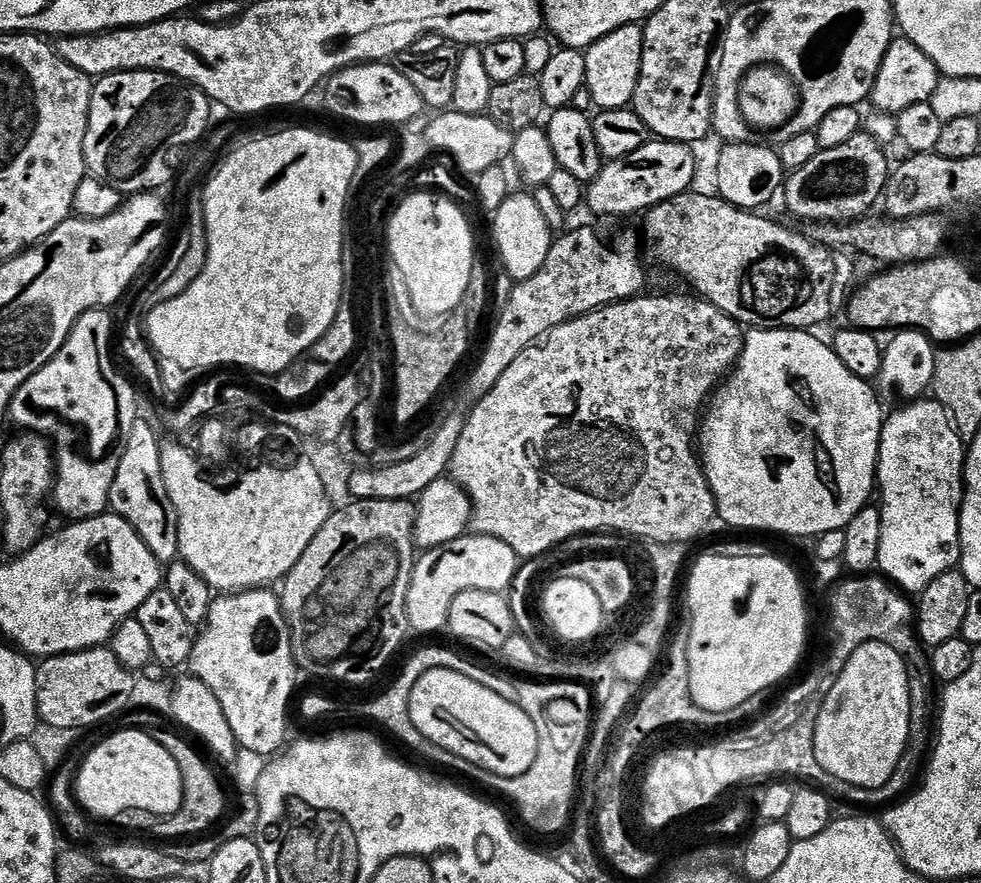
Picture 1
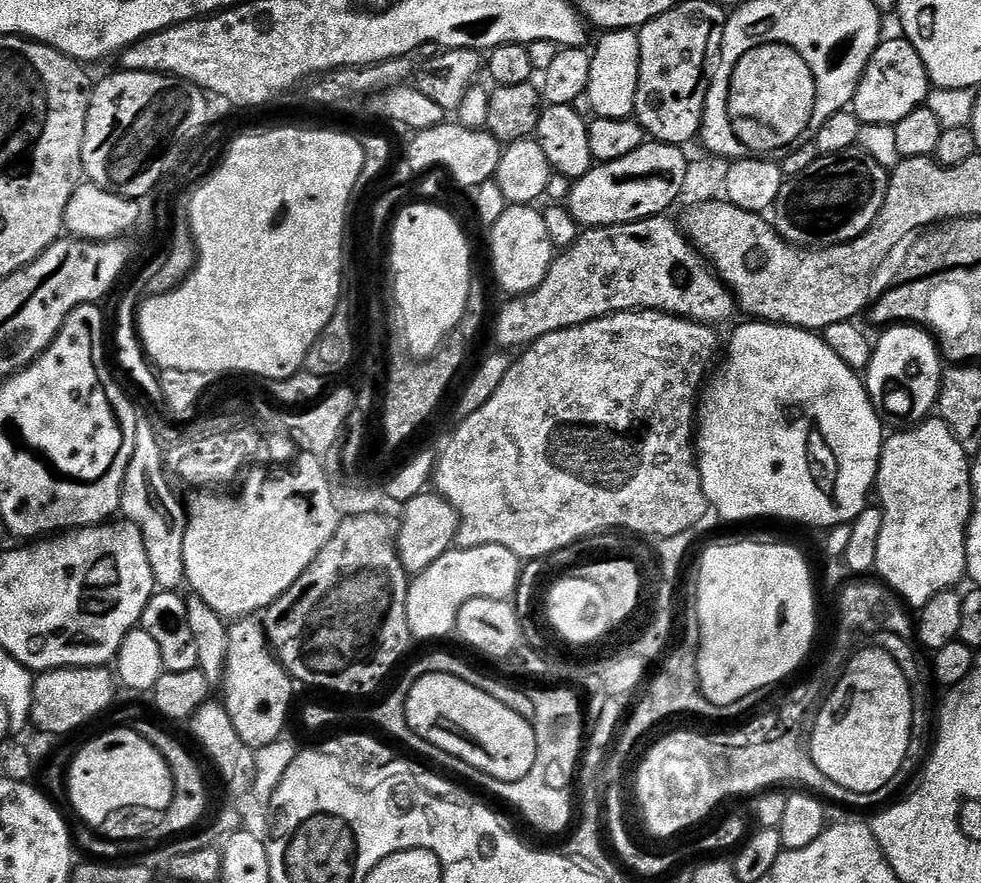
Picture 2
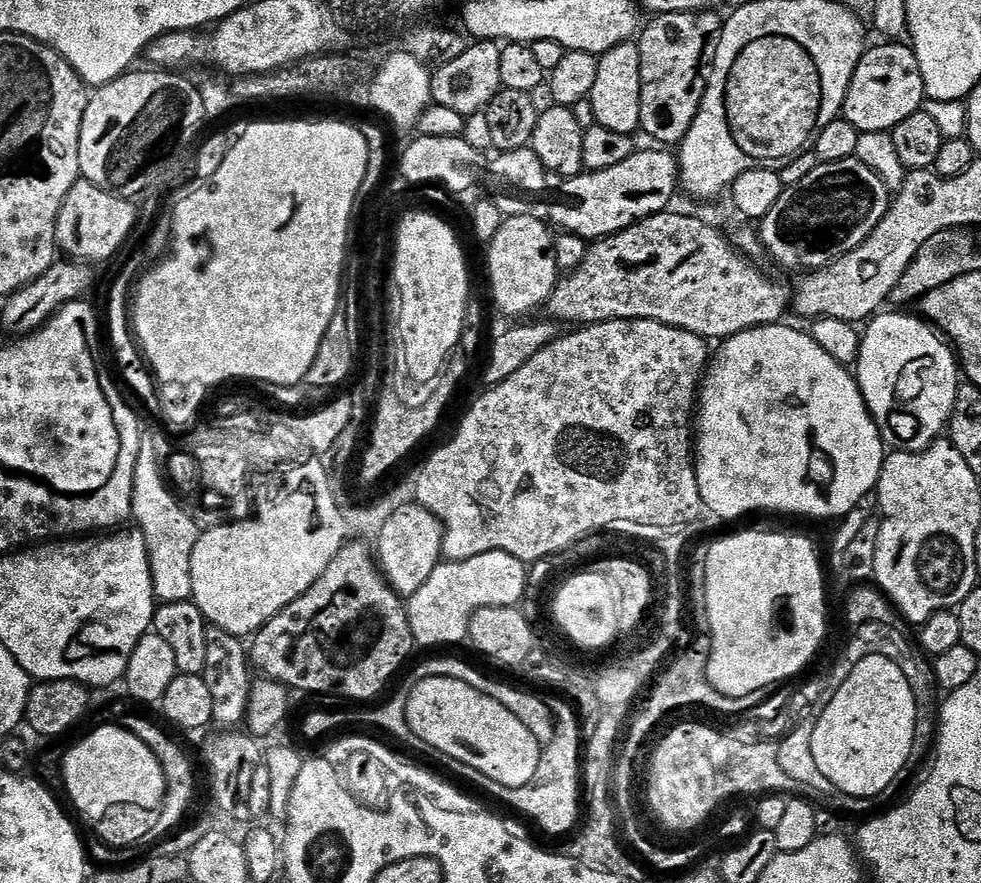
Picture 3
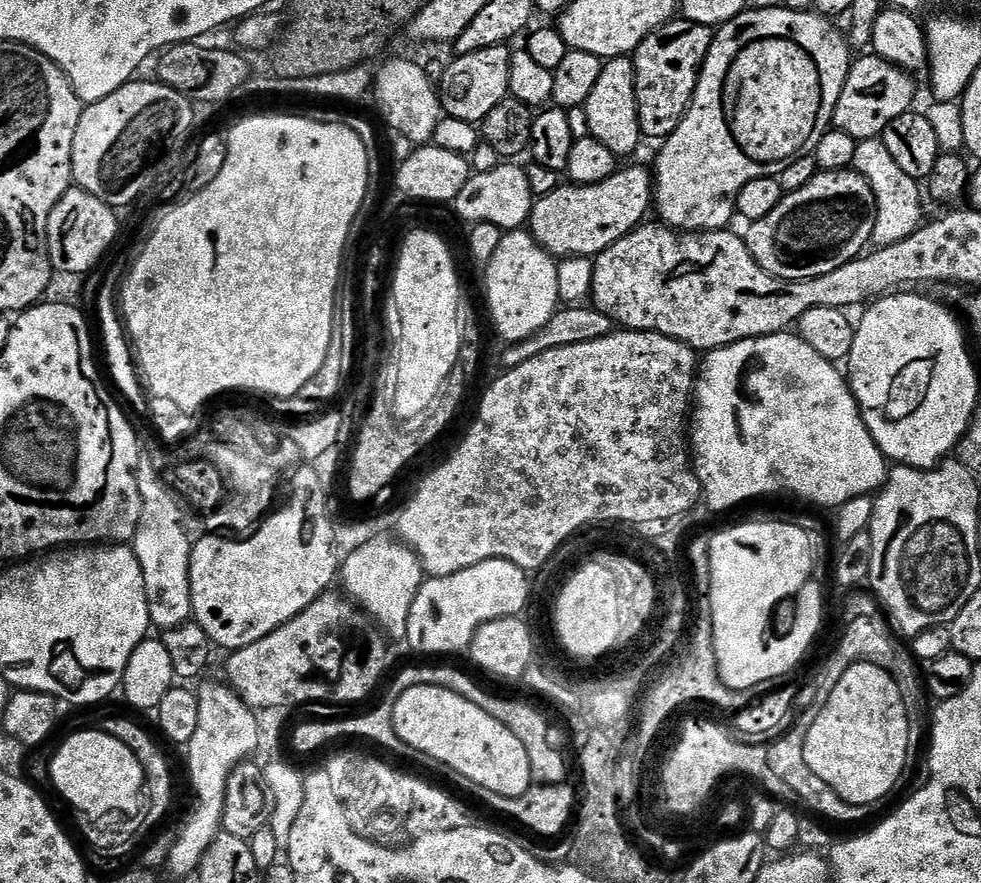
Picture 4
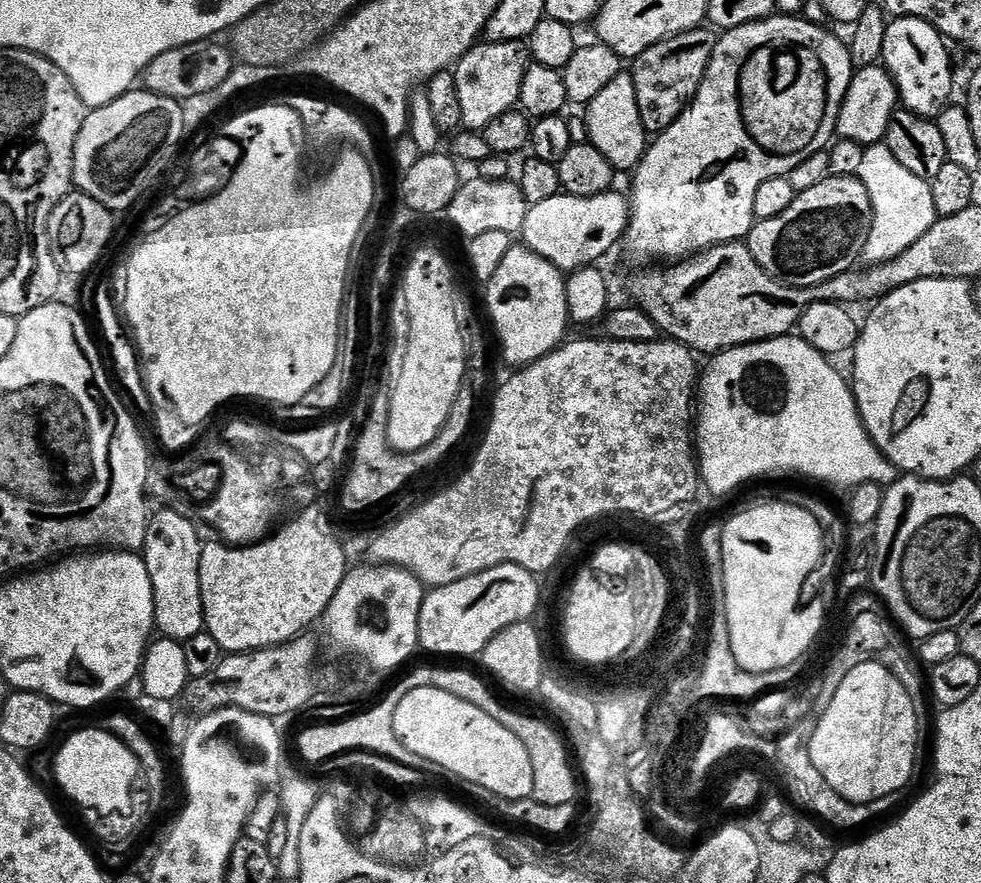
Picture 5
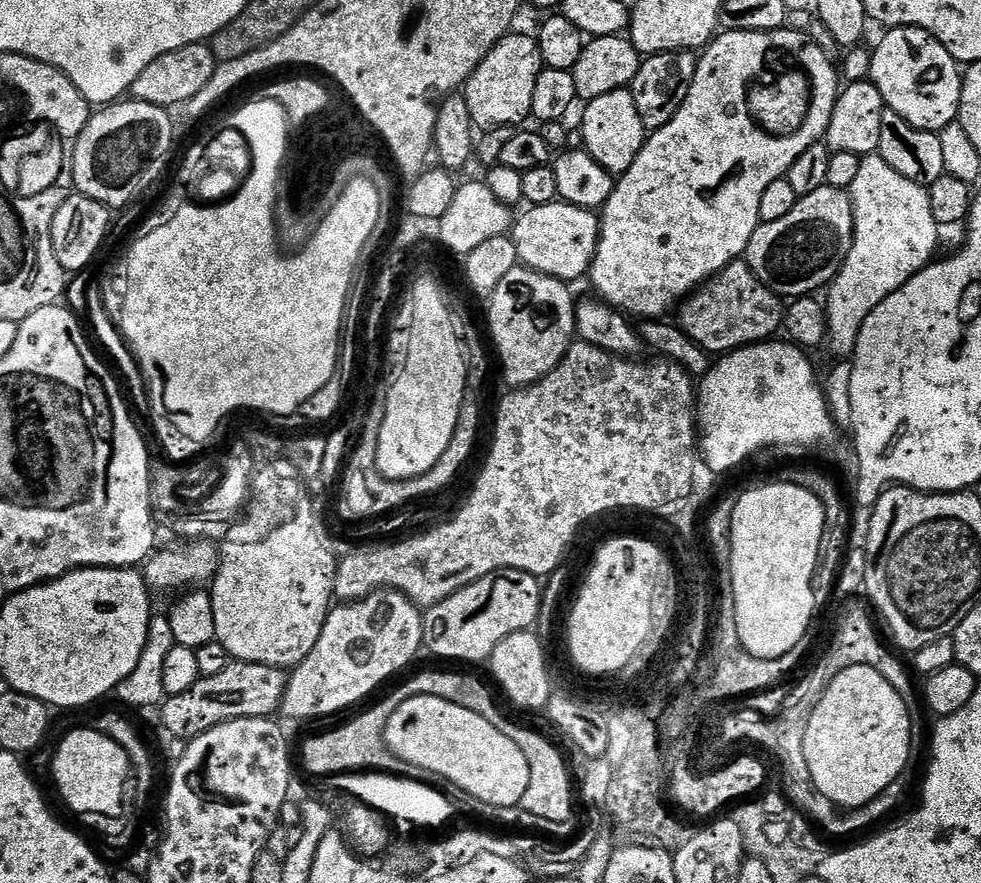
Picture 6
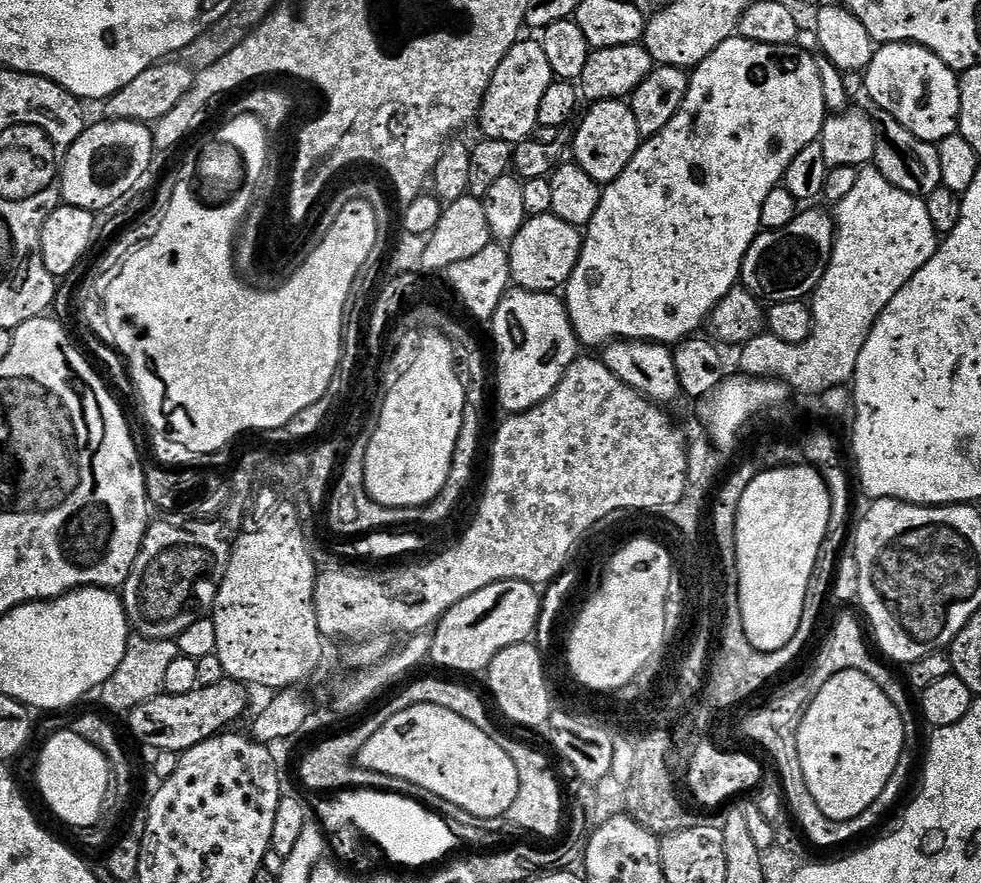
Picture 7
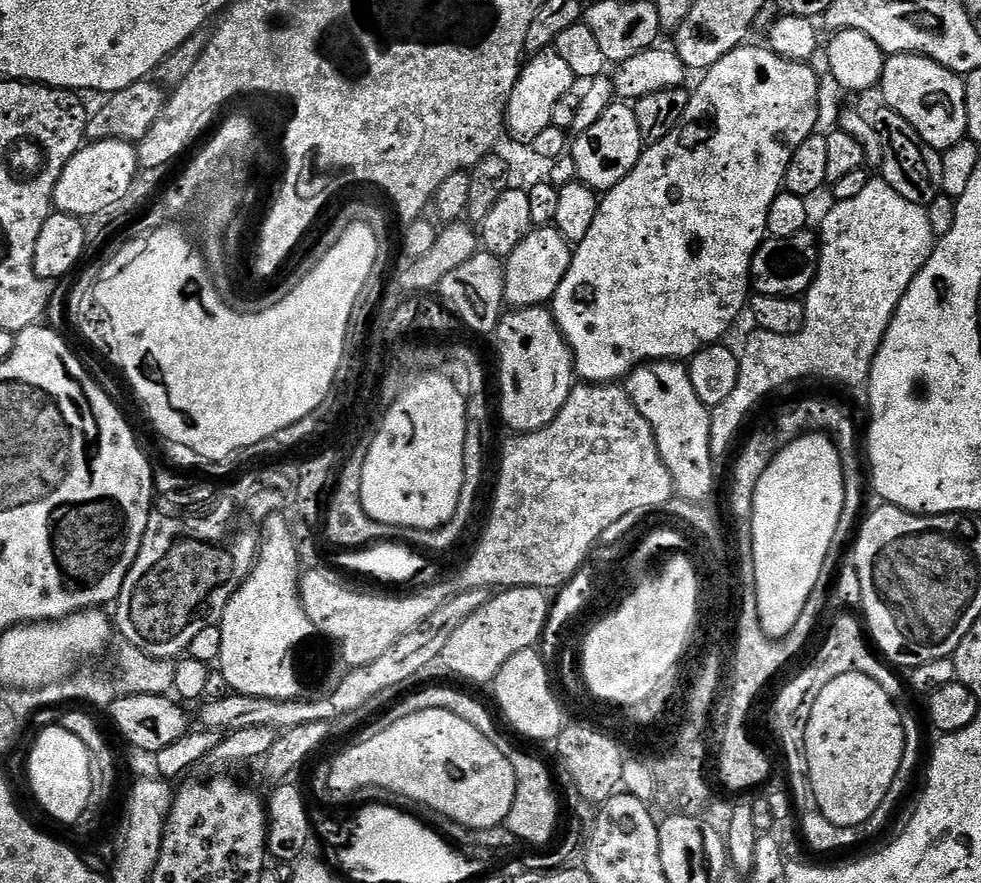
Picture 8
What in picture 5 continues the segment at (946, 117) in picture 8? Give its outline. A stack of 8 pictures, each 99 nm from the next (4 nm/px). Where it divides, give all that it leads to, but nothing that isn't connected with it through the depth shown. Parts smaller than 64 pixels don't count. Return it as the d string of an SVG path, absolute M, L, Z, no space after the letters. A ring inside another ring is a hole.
M903 16L887 23L881 61L891 74L899 101L906 110L929 117L950 100L954 76L947 46L945 37L924 19Z

